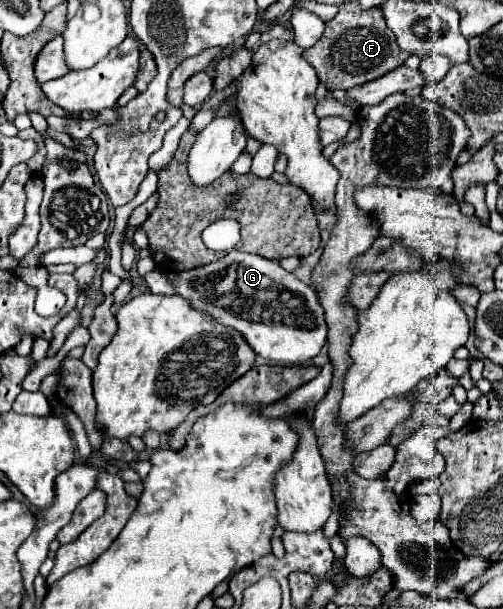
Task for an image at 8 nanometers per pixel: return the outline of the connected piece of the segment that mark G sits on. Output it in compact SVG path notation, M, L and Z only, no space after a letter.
M233 249L215 263L189 271L169 271L165 277L195 311L203 311L217 323L239 331L255 355L283 365L303 365L325 343L327 325L315 291L293 273L283 271L277 261Z

